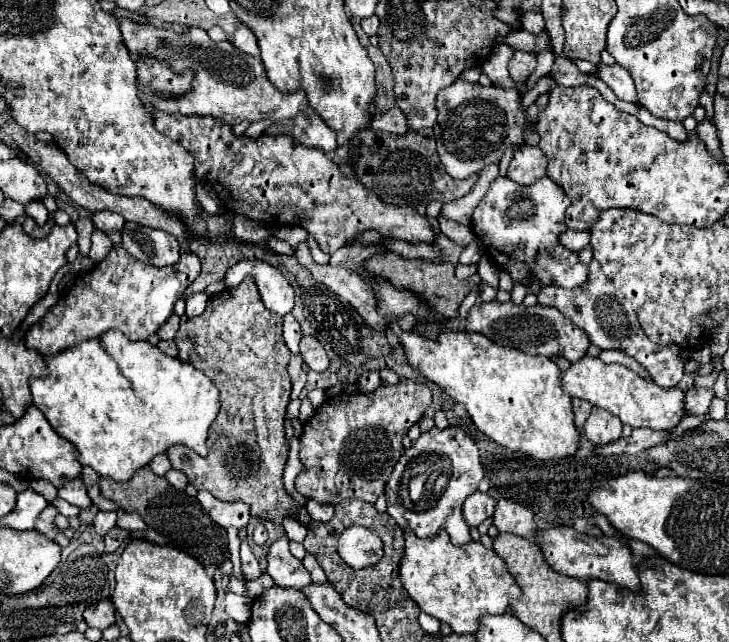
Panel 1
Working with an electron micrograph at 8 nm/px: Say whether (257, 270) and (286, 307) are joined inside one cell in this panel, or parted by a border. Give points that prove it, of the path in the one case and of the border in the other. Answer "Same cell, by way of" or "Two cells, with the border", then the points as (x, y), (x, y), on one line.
Same cell, by way of (279, 298)

